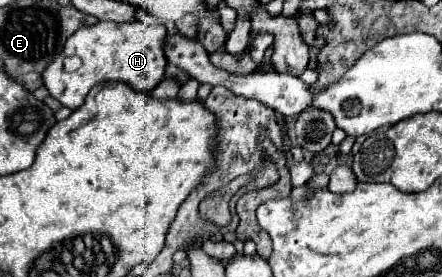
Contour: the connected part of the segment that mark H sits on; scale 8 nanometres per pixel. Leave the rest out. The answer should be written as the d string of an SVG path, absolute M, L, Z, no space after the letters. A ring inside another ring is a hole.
M98 21L92 27L82 27L66 41L62 55L44 71L44 85L54 99L70 109L78 109L88 91L102 81L124 81L136 91L148 93L164 77L168 63L164 55L166 39L168 31L164 25L144 27L138 21L122 25Z

